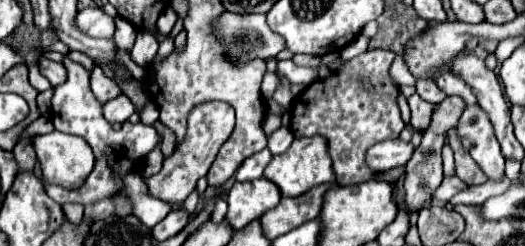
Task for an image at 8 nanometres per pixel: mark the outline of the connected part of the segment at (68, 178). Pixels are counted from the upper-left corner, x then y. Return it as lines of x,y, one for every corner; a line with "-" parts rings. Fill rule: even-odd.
54,130
50,134
34,136
32,146
44,178
62,188
82,186
94,166
94,154
80,136

